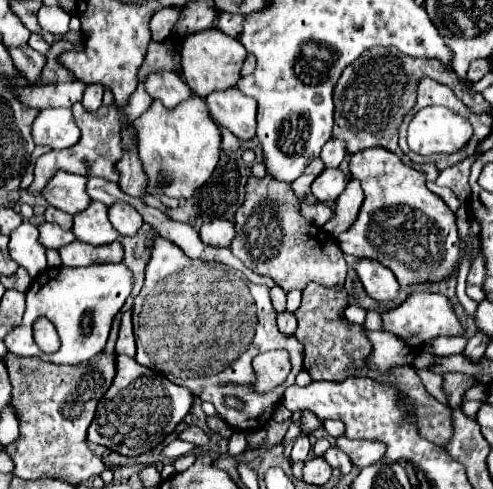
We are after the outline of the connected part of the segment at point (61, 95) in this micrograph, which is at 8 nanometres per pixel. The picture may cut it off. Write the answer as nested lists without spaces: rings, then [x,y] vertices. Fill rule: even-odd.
[[[64,82],[64,84],[46,84],[46,86],[16,86],[16,98],[28,108],[70,108],[74,102],[82,98],[84,82]]]

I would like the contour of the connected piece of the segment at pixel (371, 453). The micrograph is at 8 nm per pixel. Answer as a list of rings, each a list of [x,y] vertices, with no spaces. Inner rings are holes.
[[[340,436],[338,448],[350,456],[352,464],[364,468],[378,462],[384,456],[386,444],[380,440],[346,440],[344,436]]]

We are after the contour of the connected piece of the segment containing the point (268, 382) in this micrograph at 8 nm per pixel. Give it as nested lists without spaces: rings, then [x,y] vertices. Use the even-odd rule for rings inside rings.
[[[276,350],[276,352],[266,352],[256,356],[256,376],[258,376],[258,390],[268,392],[270,388],[278,386],[284,382],[284,378],[290,372],[290,360],[286,350]]]

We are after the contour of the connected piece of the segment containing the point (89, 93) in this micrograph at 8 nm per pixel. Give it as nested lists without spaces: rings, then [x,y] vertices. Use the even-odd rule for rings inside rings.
[[[88,84],[84,90],[84,98],[82,104],[86,110],[94,112],[102,106],[102,94],[104,94],[104,86],[102,84]]]

